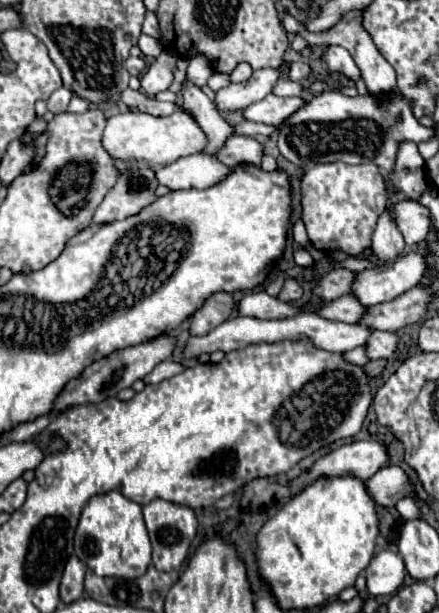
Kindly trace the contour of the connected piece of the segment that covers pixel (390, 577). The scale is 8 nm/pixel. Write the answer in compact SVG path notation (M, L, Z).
M380 551L366 567L366 577L370 595L390 595L402 587L406 577L406 565L398 553Z

